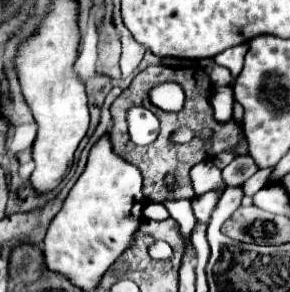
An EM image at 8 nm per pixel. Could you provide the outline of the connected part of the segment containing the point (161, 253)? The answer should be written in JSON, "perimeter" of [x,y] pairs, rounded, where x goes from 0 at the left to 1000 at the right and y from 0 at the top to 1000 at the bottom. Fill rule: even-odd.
{"perimeter":[[[531,829],[510,846],[514,873],[528,887],[572,890],[597,873],[597,853],[569,829]]]}

